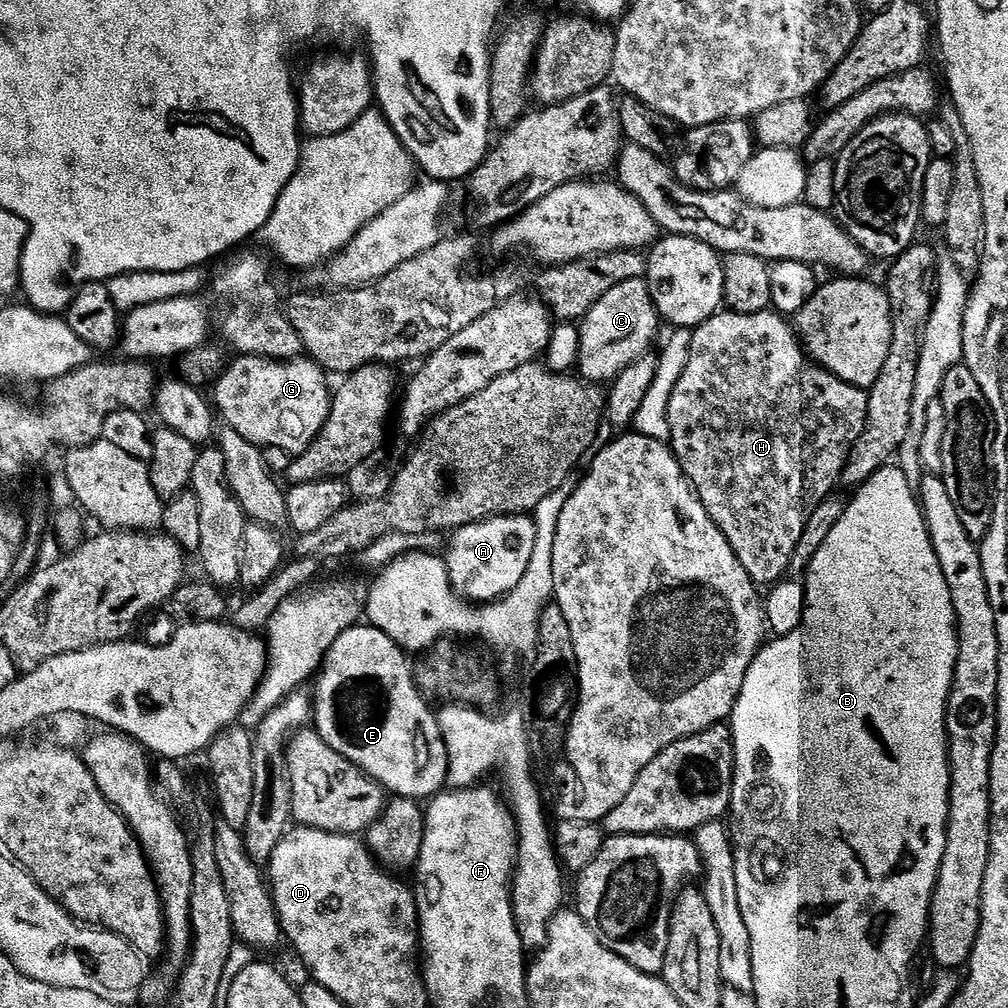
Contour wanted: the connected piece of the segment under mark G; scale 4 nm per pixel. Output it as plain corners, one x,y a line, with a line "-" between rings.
240,356
233,364
231,361
221,372
219,380
215,381
214,408
219,419
221,416
223,423
233,428
242,438
246,438
246,442
255,444
261,450
281,448
282,451
289,452
289,457
295,458
303,454
324,429
334,395
333,389
328,389
327,379
329,377
324,369
311,358
277,362
267,360
264,356

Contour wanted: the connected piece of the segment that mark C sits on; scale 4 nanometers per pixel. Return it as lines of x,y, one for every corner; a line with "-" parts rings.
647,279
631,280
622,282
622,286
614,286
606,298
599,300
587,312
579,325
579,375
588,382
615,380
622,370
626,370
626,366
630,366
630,362
638,362
638,358
650,351
659,328
662,328
662,321
650,298

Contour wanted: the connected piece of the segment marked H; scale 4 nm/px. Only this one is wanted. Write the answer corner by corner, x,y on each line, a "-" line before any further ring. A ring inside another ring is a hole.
721,310
716,313
715,316
710,317
706,322
702,322
697,328
691,329
692,341
690,342
690,350
688,351
688,357
686,358
686,366
682,370
682,378
678,378
678,382
674,386
674,394
670,394
670,402
668,403
668,421
670,422
670,434
668,440
670,441
670,447
672,452
676,456
676,461
680,463
681,470
684,471
684,477
688,480
689,484
696,489
697,496
700,497
700,501
704,503
704,509
710,514
712,521
718,526
718,530
722,530
722,534
726,534
726,538
730,542
732,549
736,551
736,557
738,562
742,562
742,570
746,570
746,574
750,574
750,578
755,582
757,586
771,586
783,579
785,579
786,573
792,565
792,555
794,550
798,546
798,538
802,538
802,530
806,530
806,522
810,518
810,514
814,514
814,510
824,500
829,499
833,495
832,487
837,487
840,484
840,476
844,472
844,467
848,461
848,455
851,454
852,448
858,442
858,438
862,434
864,429
864,423
866,422
866,404
863,399
856,400
852,404
852,408
848,404
839,404
836,399
839,396
852,396
857,395
857,388
852,384
842,382
842,378
838,378
834,374
827,372
821,364
817,364
811,356
808,355
807,351
802,347
802,341
794,331
793,325
789,323
787,319
781,313
775,310
769,310
767,312
759,312
758,314
738,314
731,310
-
832,399
829,404
816,404
819,400
-
781,404
784,407
784,412
776,412
776,407

